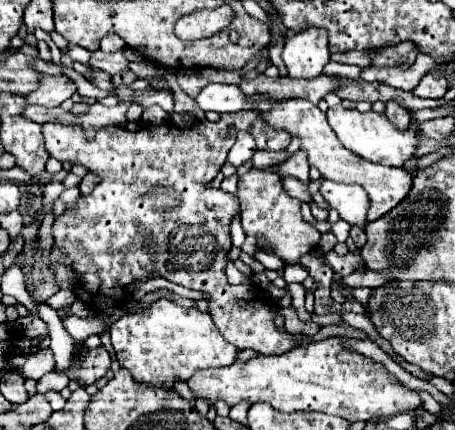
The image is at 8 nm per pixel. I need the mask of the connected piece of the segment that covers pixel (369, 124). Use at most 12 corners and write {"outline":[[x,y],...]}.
{"outline":[[342,105],[328,121],[342,145],[372,163],[402,167],[420,129]]}

